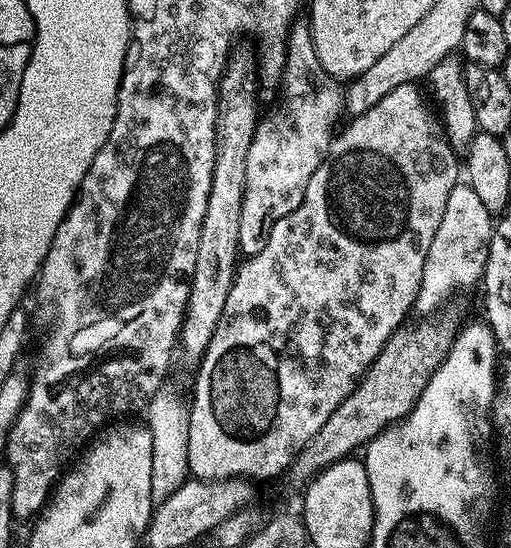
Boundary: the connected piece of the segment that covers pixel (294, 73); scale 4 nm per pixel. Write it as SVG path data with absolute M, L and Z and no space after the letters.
M293 29L288 42L286 79L285 93L289 98L285 101L285 114L277 122L262 120L251 139L251 151L247 151L247 183L243 215L239 219L239 247L245 257L263 251L271 227L303 203L307 183L323 163L329 142L335 136L337 115L343 111L342 86L323 71L313 43L301 43L299 33Z

